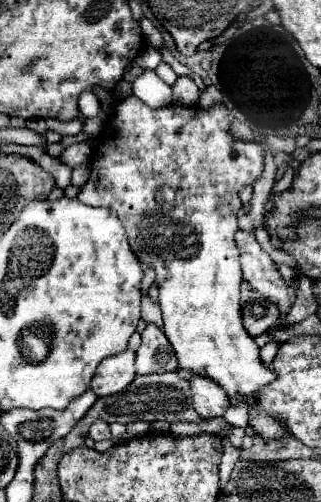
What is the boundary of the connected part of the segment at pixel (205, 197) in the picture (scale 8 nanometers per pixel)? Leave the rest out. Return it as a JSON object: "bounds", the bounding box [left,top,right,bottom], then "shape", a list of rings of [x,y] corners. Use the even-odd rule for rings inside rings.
{"bounds":[77,95,289,439],"shape":[[[129,95],[127,99],[122,99],[115,106],[116,113],[113,117],[113,123],[107,121],[107,127],[103,131],[103,137],[99,139],[99,145],[97,145],[97,155],[93,157],[91,161],[91,177],[89,181],[83,185],[81,193],[77,195],[79,201],[83,201],[85,205],[91,205],[91,207],[107,207],[107,209],[113,209],[119,217],[119,221],[123,223],[125,227],[125,233],[129,237],[129,245],[131,245],[131,251],[137,255],[137,259],[147,265],[147,267],[153,267],[155,273],[157,273],[157,287],[159,287],[159,305],[161,305],[161,311],[163,311],[163,331],[169,339],[169,343],[173,345],[173,351],[175,351],[175,357],[177,357],[177,363],[183,371],[187,373],[193,373],[193,375],[201,375],[201,377],[207,377],[211,381],[215,381],[217,385],[221,385],[225,389],[225,393],[229,395],[229,401],[233,405],[237,405],[237,395],[243,395],[247,407],[249,407],[249,427],[253,429],[253,433],[257,437],[263,437],[263,439],[283,439],[289,435],[285,423],[275,417],[275,415],[269,415],[267,411],[259,409],[259,401],[257,401],[257,395],[261,391],[261,387],[269,385],[271,381],[275,381],[277,373],[275,369],[263,365],[261,357],[259,357],[259,345],[257,341],[247,333],[247,329],[243,327],[243,321],[241,321],[241,295],[239,295],[239,287],[241,287],[241,267],[239,267],[239,249],[235,245],[235,231],[237,231],[237,211],[241,207],[241,199],[237,195],[237,191],[245,185],[253,185],[255,179],[261,175],[263,171],[263,149],[259,143],[255,141],[237,141],[231,137],[229,133],[229,123],[233,119],[233,113],[223,107],[223,105],[215,105],[207,111],[199,109],[199,107],[181,107],[181,105],[169,105],[169,107],[161,107],[161,109],[151,109],[147,107],[141,99],[137,99],[135,95]],[[155,193],[163,193],[165,197],[165,203],[159,205],[155,201]]]}

